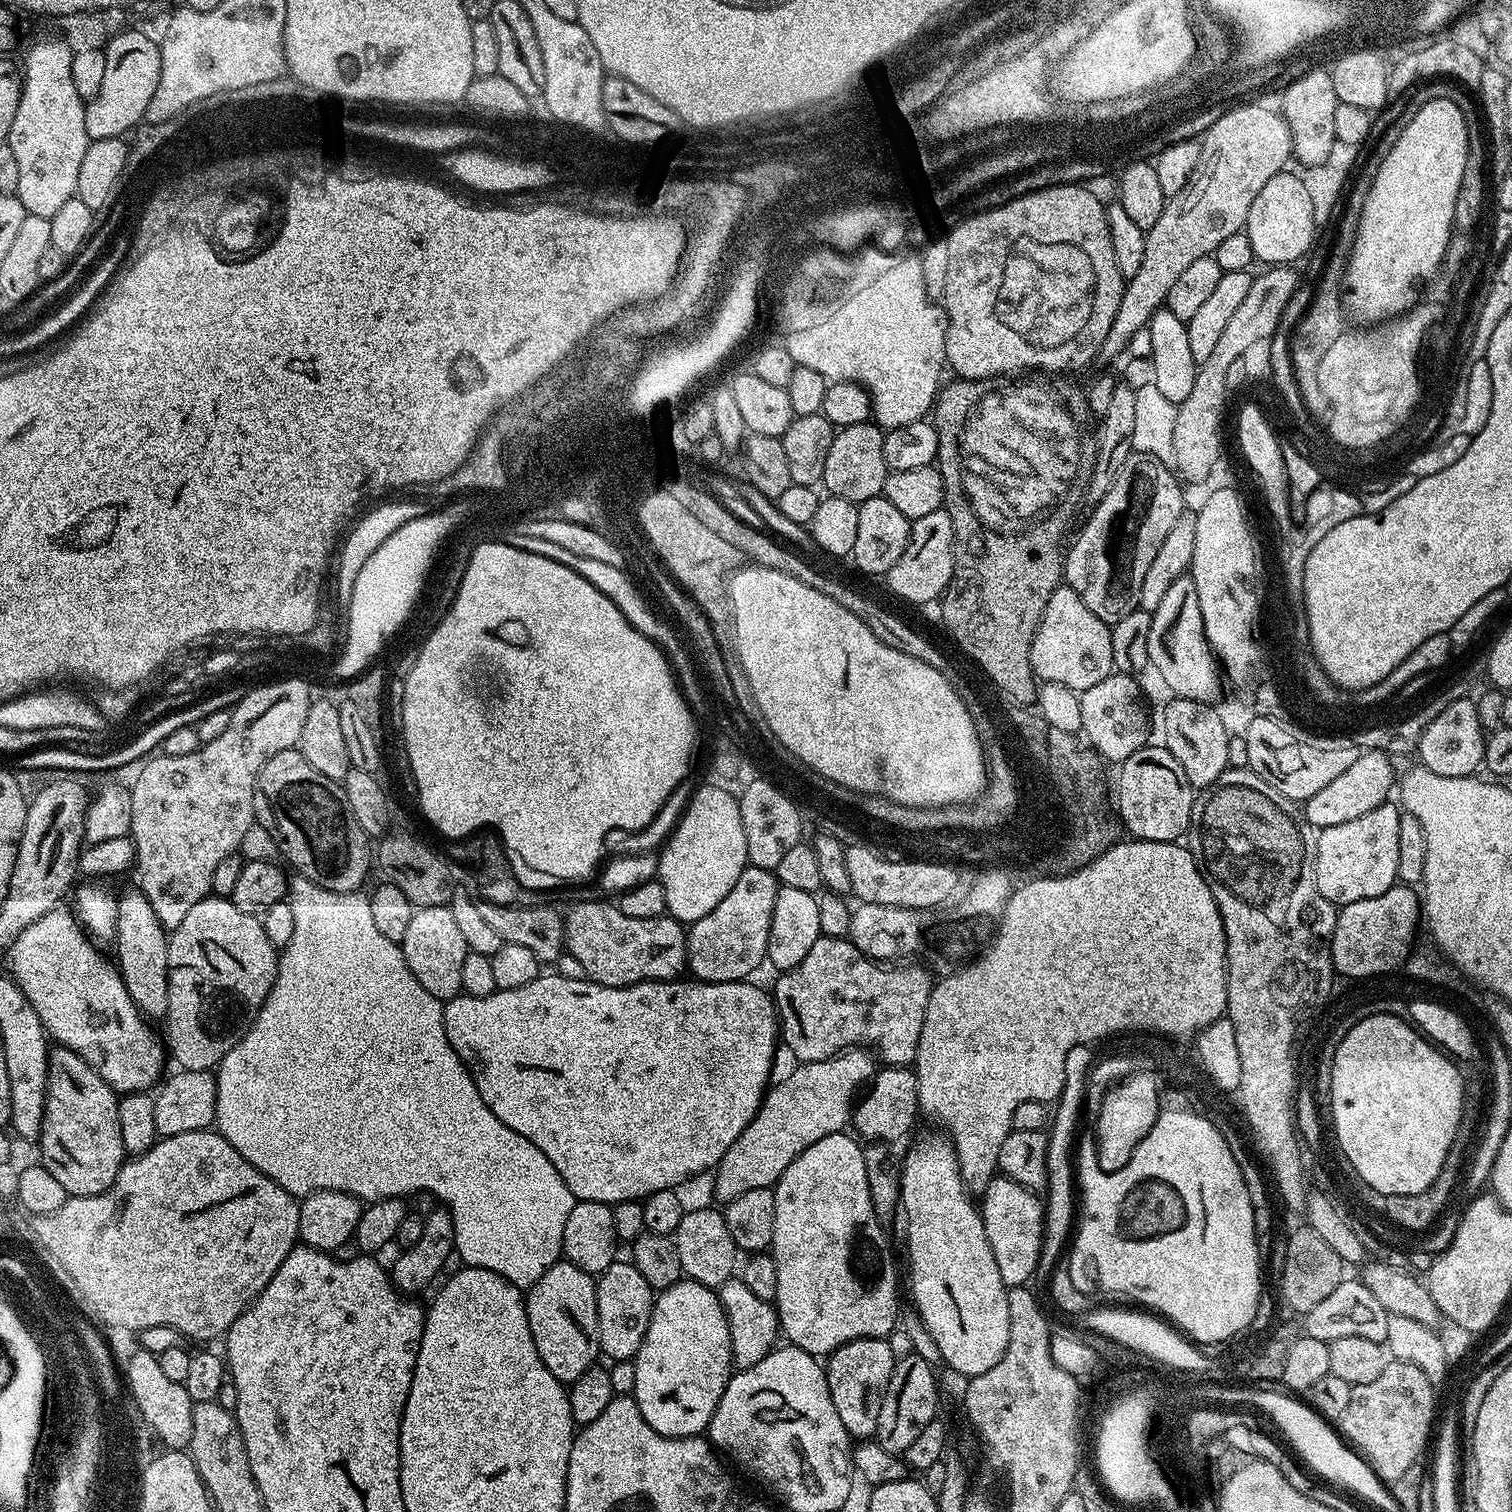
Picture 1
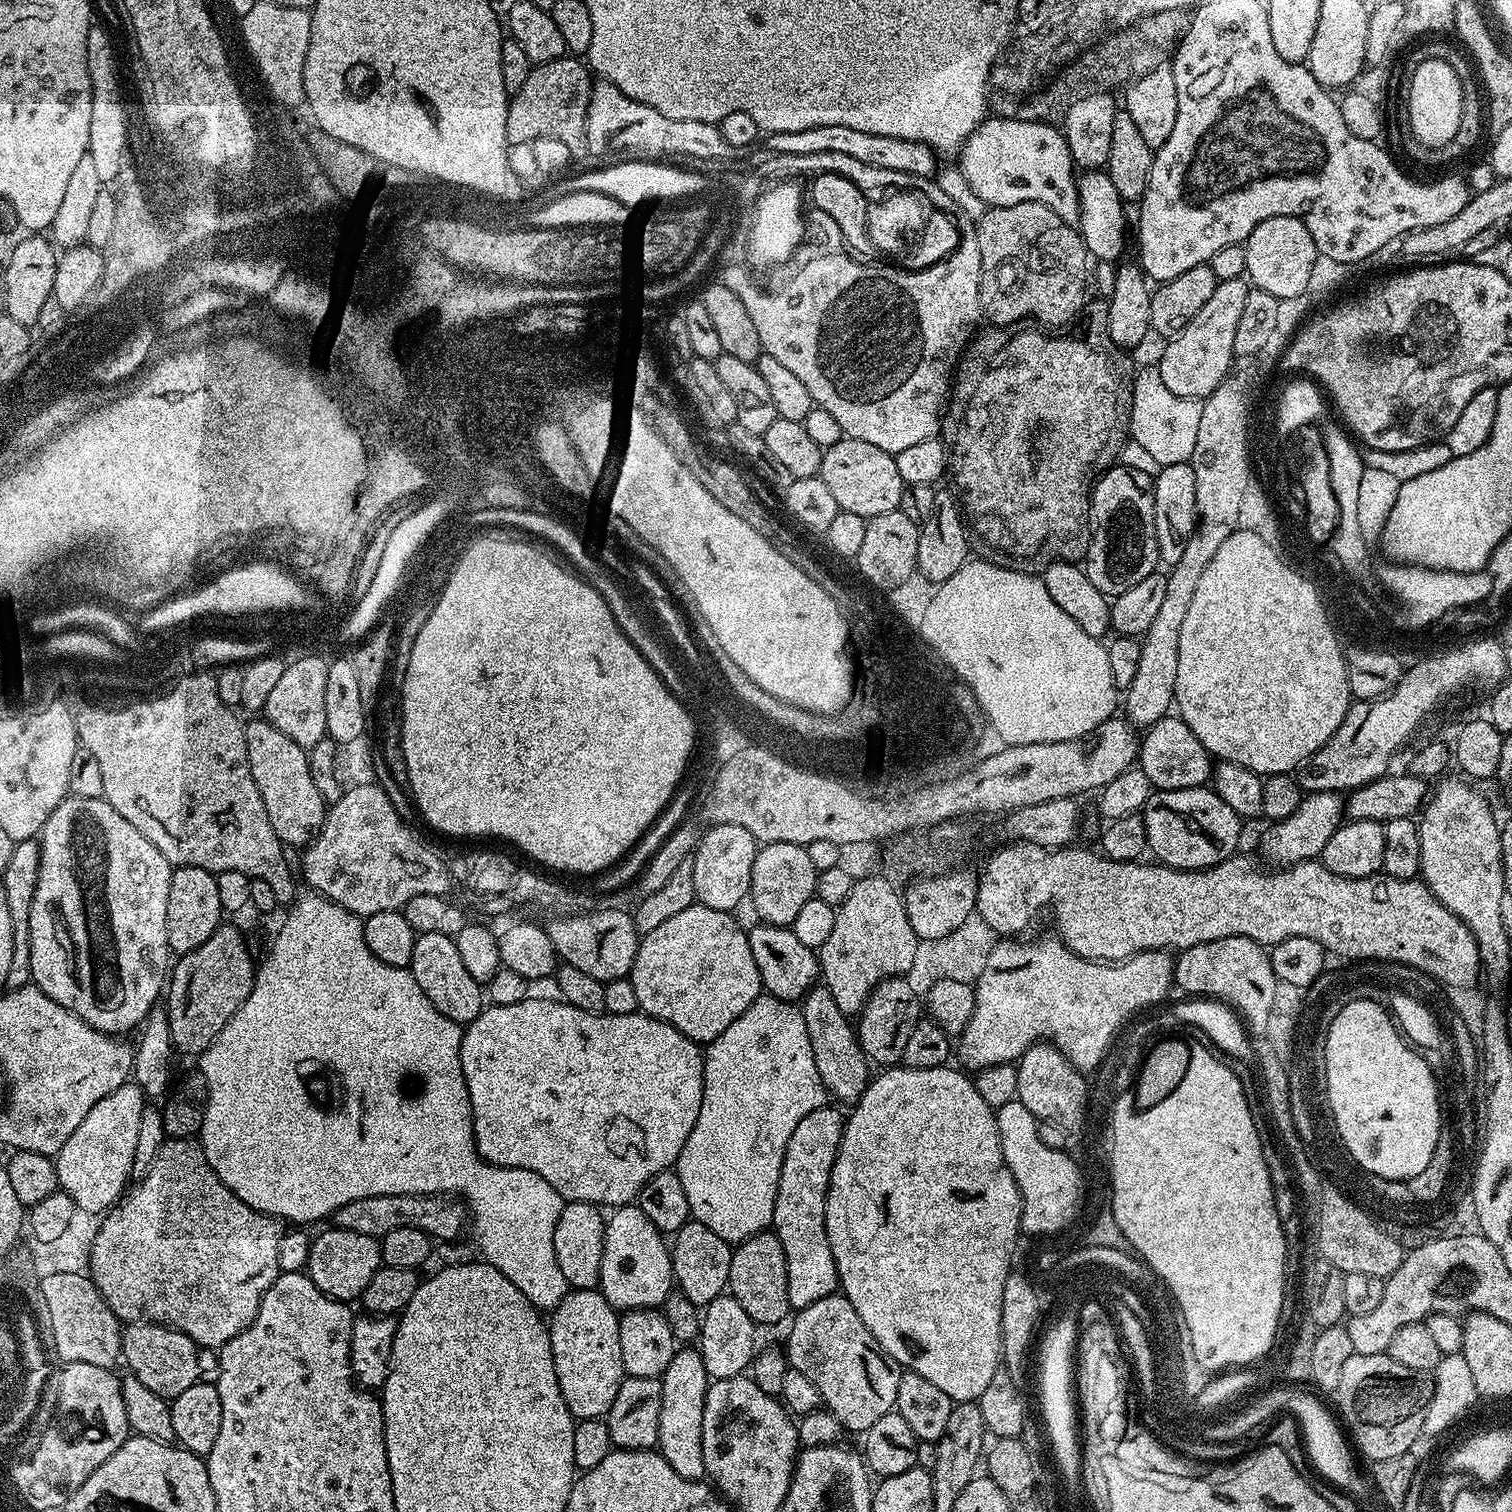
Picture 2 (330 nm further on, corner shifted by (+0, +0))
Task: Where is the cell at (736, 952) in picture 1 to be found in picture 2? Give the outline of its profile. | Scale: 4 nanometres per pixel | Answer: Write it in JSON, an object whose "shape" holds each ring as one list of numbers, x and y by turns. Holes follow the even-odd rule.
{"shape":[[790,842,765,844,754,858,750,905,760,915,759,919,763,923,790,926,798,910,802,910,802,906,806,906,806,902,815,897,816,874,816,867,814,862,810,862,810,854,805,845]]}

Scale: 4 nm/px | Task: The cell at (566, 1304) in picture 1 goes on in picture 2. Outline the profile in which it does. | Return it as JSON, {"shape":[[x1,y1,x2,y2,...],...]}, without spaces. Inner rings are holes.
{"shape":[[578,1288,569,1291,564,1301,551,1309,550,1316,548,1337,554,1370,570,1414,577,1421,607,1417,614,1398,618,1398,618,1386,622,1386,626,1378,617,1309,596,1288]]}

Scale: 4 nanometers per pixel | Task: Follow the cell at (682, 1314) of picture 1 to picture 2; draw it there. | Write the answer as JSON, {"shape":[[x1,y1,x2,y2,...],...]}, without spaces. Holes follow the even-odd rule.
{"shape":[[684,1346,676,1351,670,1366,660,1380,662,1386,662,1414,658,1414,658,1451,674,1466,674,1471,687,1480,703,1481,704,1455,702,1454,702,1410,710,1377,699,1351]]}

